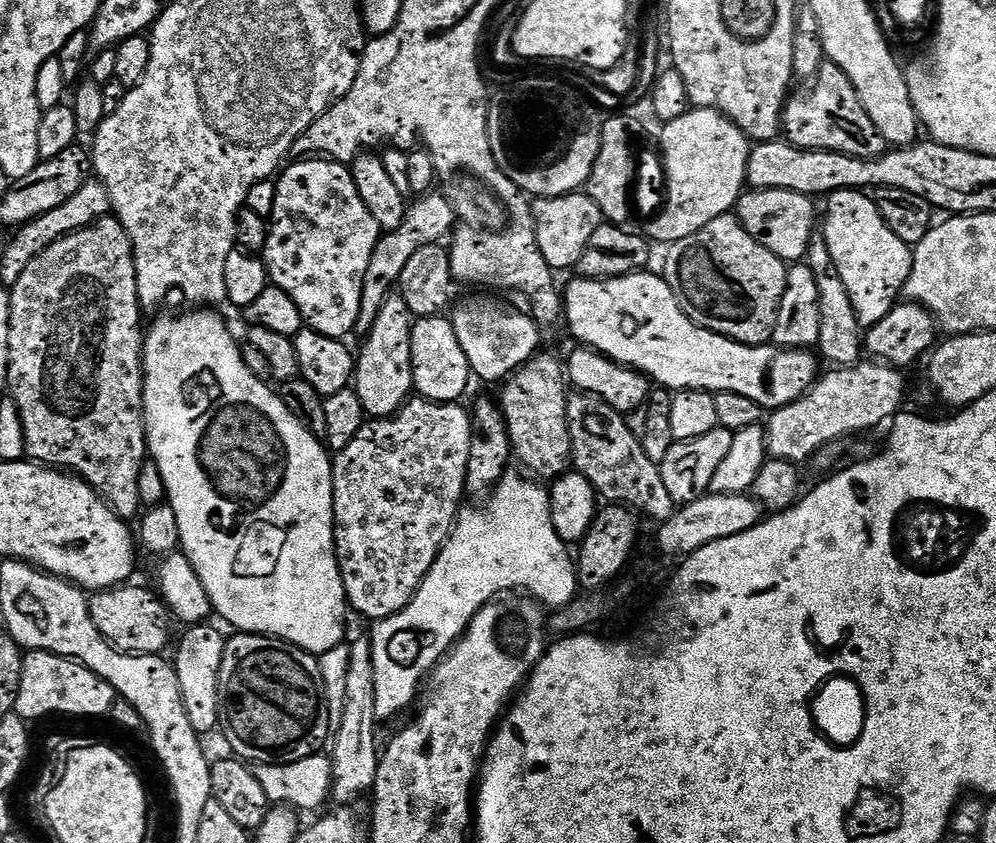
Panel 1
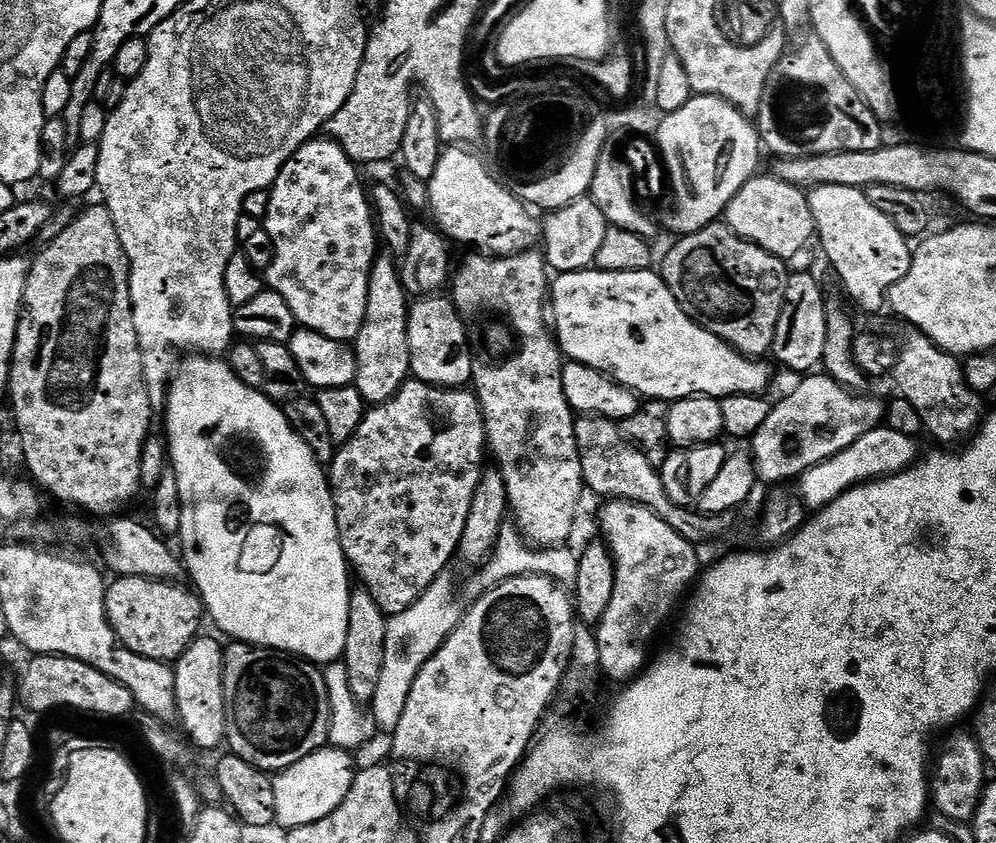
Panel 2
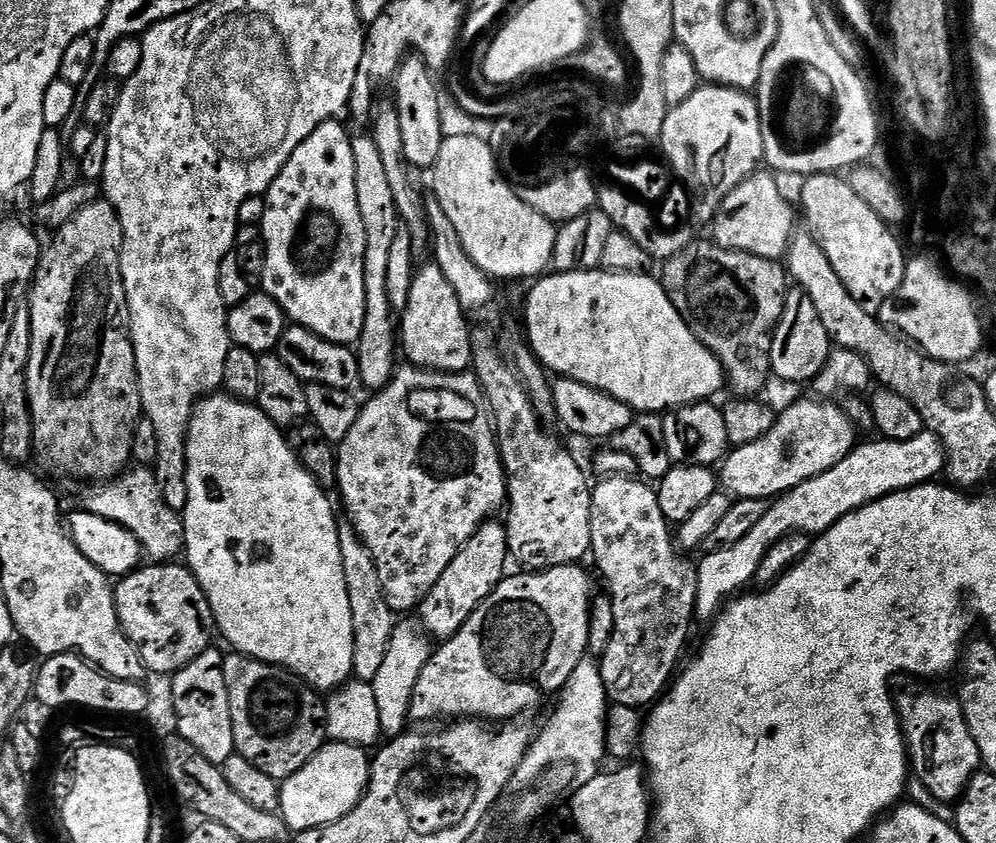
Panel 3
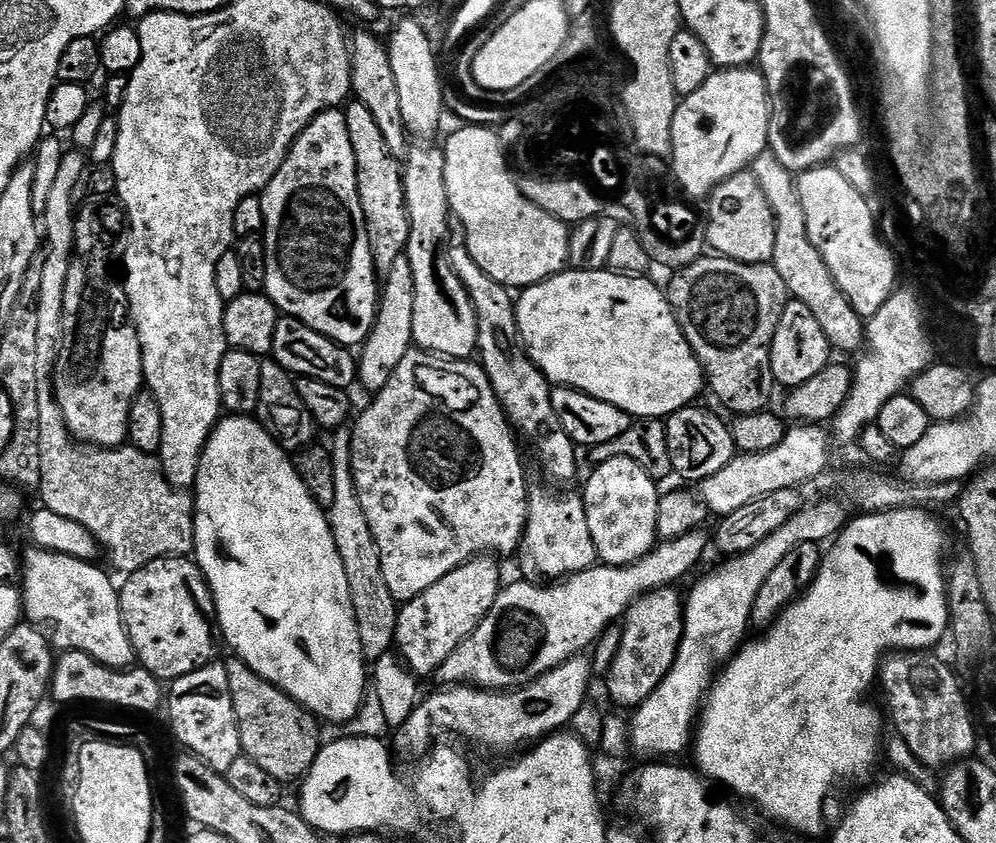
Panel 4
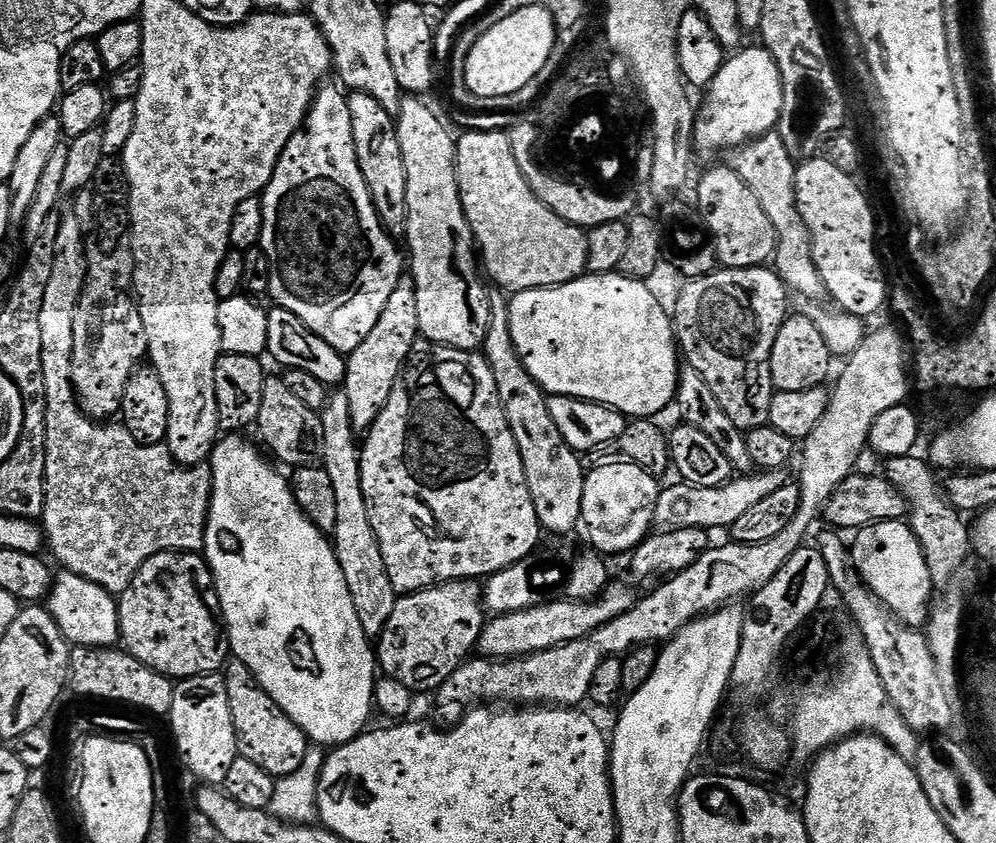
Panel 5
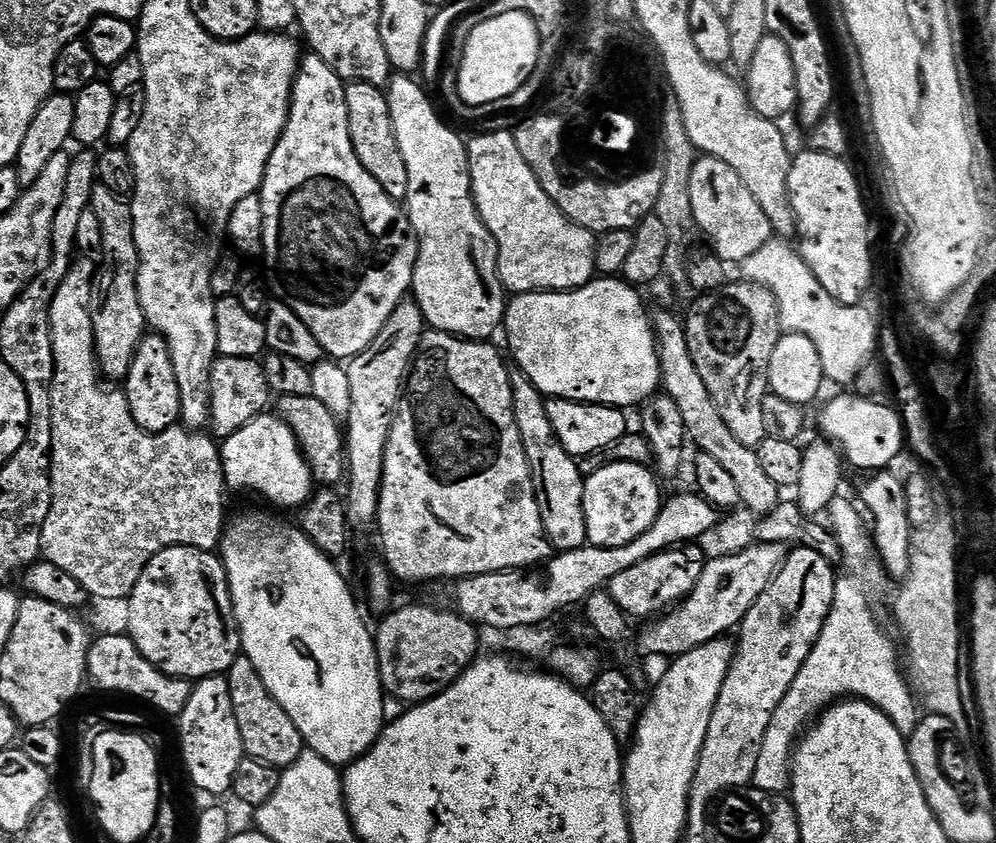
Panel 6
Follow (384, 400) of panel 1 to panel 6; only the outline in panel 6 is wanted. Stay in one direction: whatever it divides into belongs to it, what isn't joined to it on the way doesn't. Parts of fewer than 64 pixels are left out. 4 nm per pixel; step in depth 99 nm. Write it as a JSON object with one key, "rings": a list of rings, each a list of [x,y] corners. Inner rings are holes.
{"rings":[[[352,82],[346,87],[346,106],[348,107],[348,121],[350,122],[350,138],[354,146],[354,154],[358,154],[358,162],[370,170],[370,174],[390,194],[390,198],[397,202],[407,197],[407,182],[405,159],[395,138],[394,122],[390,114],[385,89],[375,88],[366,82]]]}

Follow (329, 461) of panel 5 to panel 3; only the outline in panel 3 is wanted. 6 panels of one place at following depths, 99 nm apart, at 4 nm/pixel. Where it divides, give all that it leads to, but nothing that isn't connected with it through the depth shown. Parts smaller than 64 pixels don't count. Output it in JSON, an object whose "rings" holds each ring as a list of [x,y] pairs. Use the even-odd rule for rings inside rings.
{"rings":[[[344,522],[338,530],[338,542],[342,550],[342,574],[346,574],[346,594],[350,594],[350,614],[354,618],[354,662],[352,676],[357,681],[370,682],[378,678],[378,670],[386,659],[390,638],[398,623],[397,613],[386,602],[382,590],[382,578],[378,578],[378,566],[370,550],[362,541],[352,525]]]}

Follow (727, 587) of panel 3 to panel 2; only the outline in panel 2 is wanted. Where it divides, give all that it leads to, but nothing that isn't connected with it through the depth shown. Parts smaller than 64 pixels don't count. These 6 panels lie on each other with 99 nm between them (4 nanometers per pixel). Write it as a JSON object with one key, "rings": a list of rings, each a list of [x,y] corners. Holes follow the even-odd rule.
{"rings":[[[887,426],[870,430],[870,434],[862,434],[862,438],[854,442],[854,446],[846,446],[846,450],[834,454],[834,458],[806,470],[804,475],[799,477],[798,495],[805,509],[819,510],[849,492],[851,488],[873,480],[883,480],[885,476],[896,476],[905,468],[912,467],[918,460],[916,442],[913,437]]]}

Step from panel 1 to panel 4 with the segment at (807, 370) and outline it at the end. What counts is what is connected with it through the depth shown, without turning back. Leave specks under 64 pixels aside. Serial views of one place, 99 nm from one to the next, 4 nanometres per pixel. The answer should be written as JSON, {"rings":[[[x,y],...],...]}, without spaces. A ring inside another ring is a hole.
{"rings":[[[565,270],[552,276],[549,280],[543,280],[540,284],[532,284],[523,289],[516,300],[516,317],[518,318],[518,330],[524,340],[524,346],[528,349],[528,356],[542,370],[542,374],[553,385],[565,388],[577,388],[579,392],[590,394],[602,402],[610,402],[627,412],[633,418],[667,418],[673,416],[678,410],[695,405],[700,396],[700,391],[705,391],[706,377],[704,368],[698,362],[694,350],[686,342],[682,334],[676,315],[672,312],[672,306],[668,302],[665,289],[656,284],[651,284],[651,279],[643,276],[619,276],[611,270]]]}

